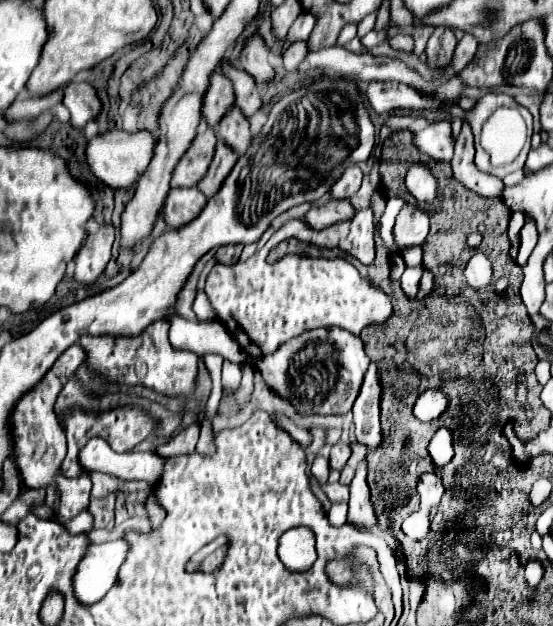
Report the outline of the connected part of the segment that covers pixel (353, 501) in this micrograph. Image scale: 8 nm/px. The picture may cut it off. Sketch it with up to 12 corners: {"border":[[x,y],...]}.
{"border":[[366,460],[350,482],[348,522],[370,528],[376,524]]}

